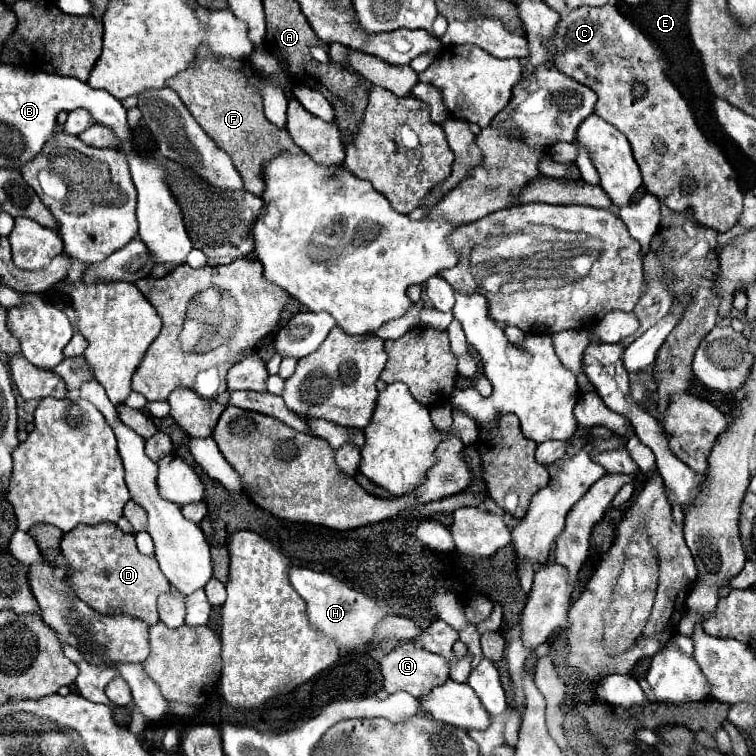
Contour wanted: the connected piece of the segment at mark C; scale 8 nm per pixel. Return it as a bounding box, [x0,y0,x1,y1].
[554,4,744,232]

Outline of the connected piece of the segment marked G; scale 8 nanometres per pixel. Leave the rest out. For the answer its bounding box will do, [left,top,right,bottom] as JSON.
[380,642,448,696]

